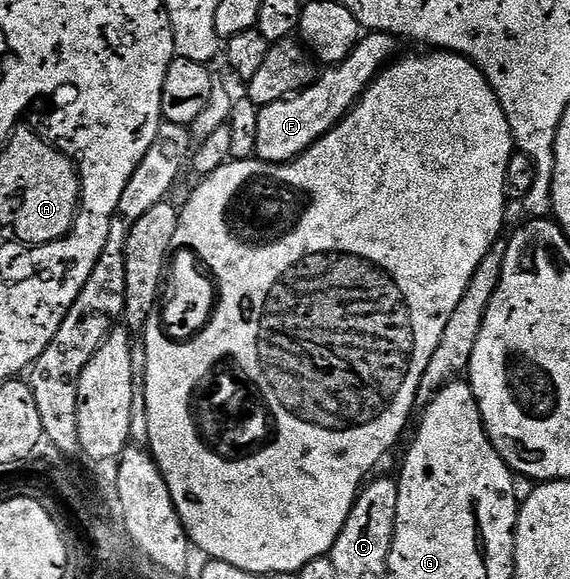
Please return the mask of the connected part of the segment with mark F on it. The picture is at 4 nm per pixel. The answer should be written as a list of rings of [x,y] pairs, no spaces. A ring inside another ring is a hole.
[[[363,34],[351,55],[342,63],[327,66],[310,87],[261,108],[256,125],[257,158],[264,163],[288,163],[297,155],[303,155],[320,136],[342,122],[367,87],[377,79],[378,72],[395,58],[394,43],[396,39],[392,35]]]

